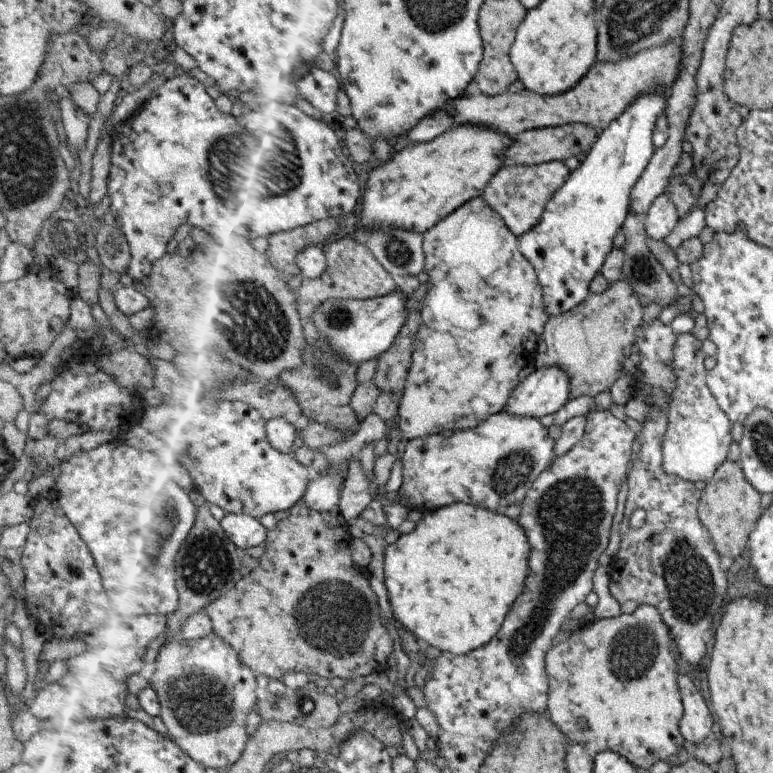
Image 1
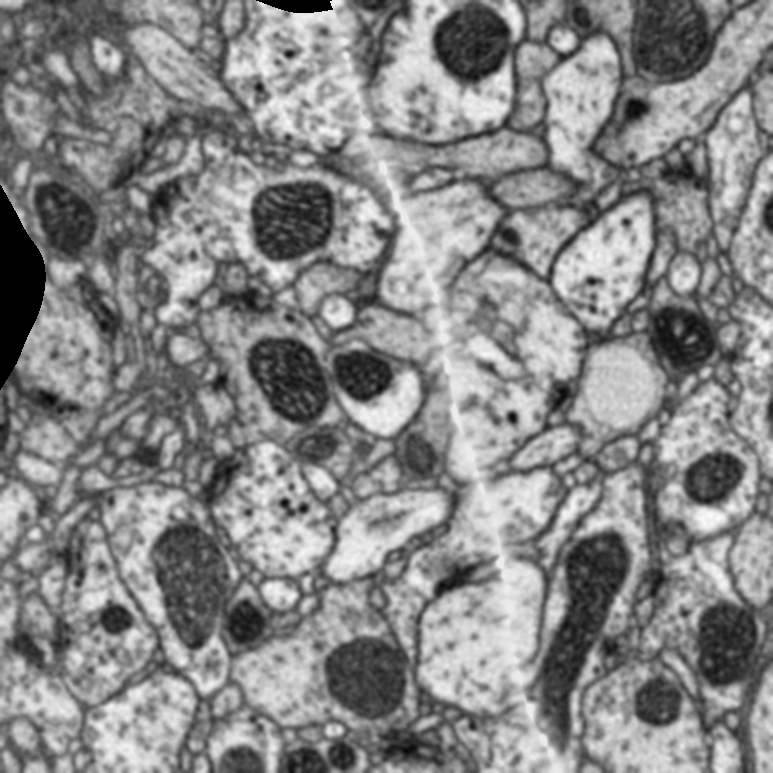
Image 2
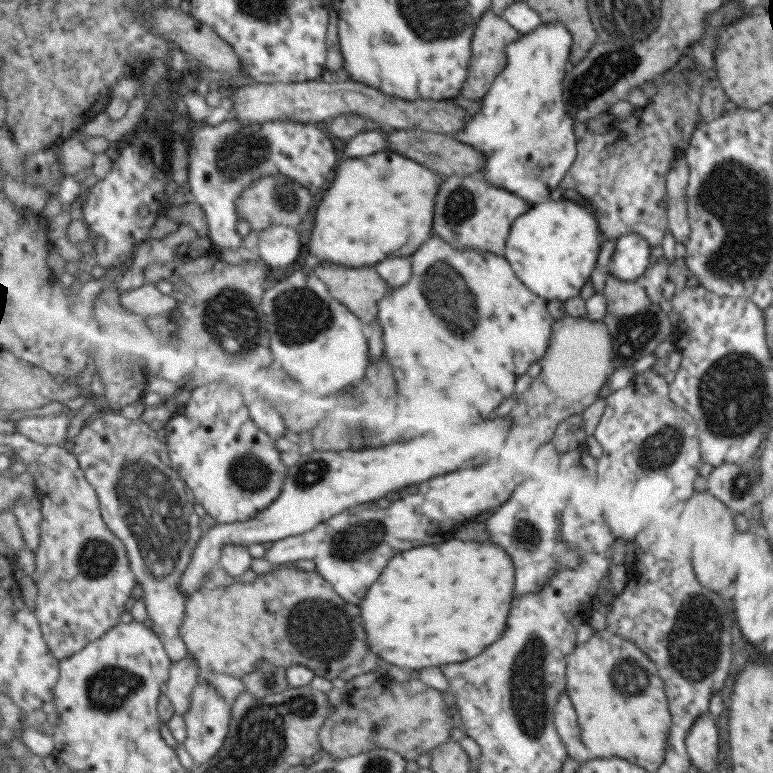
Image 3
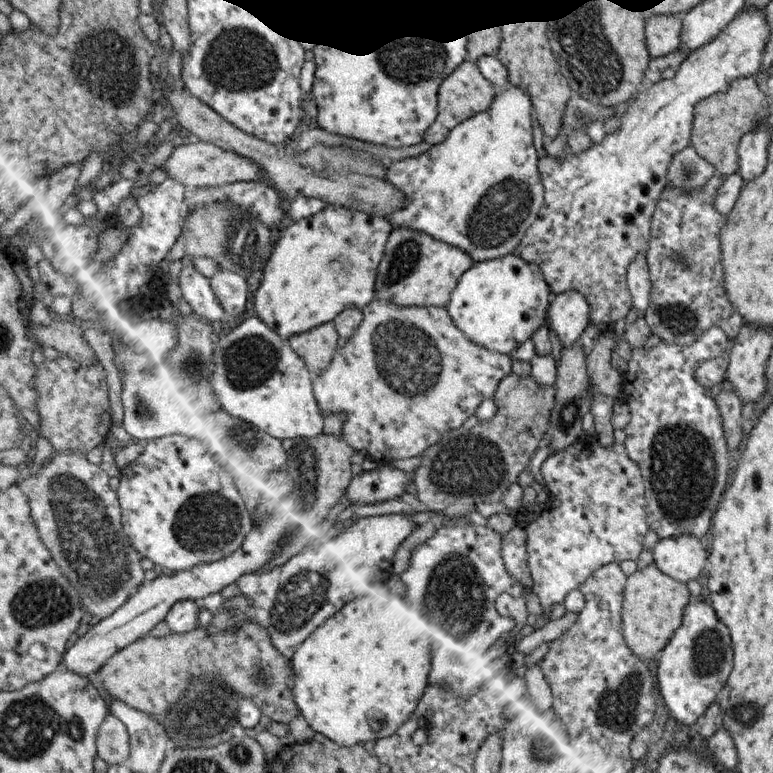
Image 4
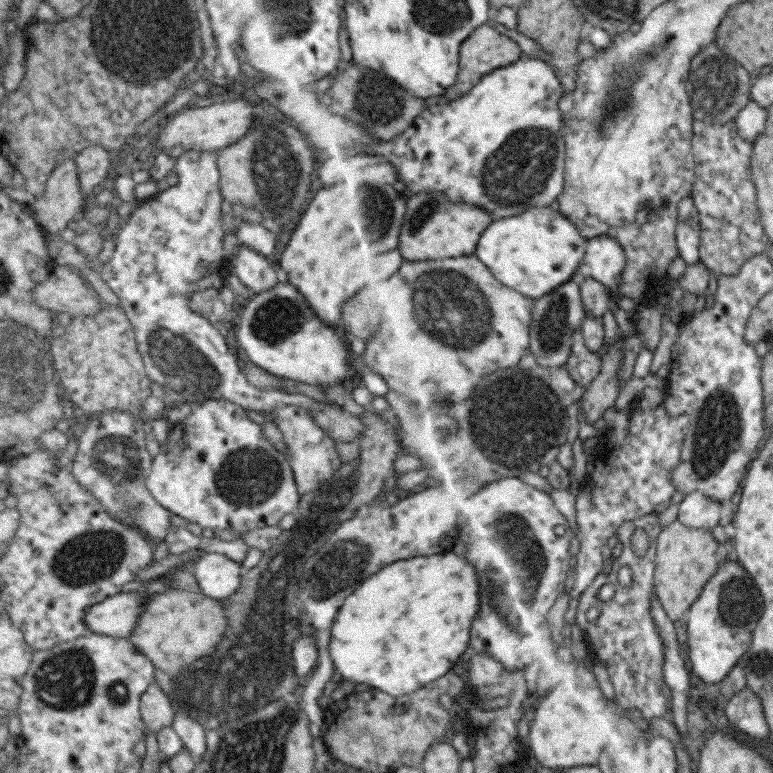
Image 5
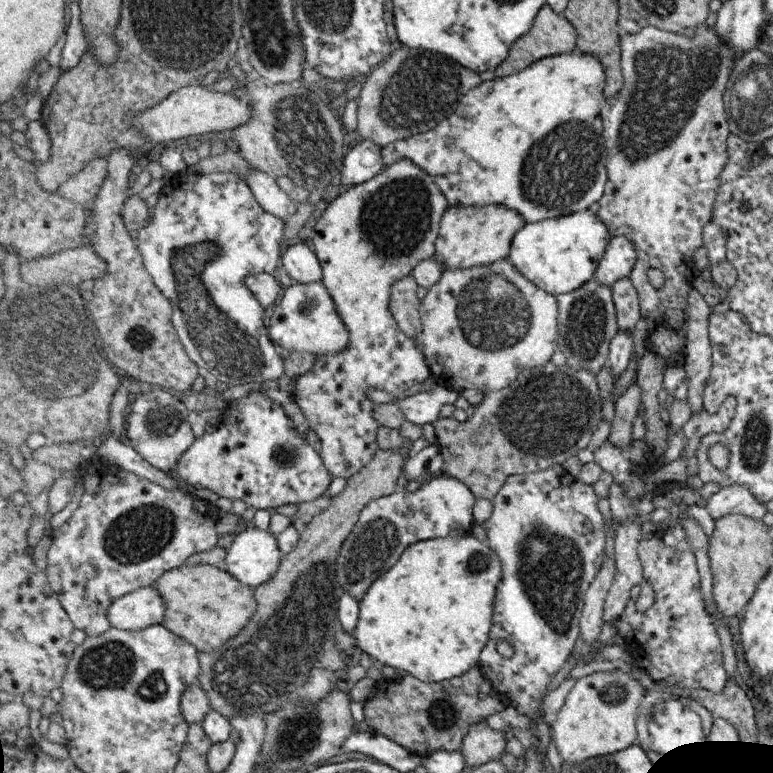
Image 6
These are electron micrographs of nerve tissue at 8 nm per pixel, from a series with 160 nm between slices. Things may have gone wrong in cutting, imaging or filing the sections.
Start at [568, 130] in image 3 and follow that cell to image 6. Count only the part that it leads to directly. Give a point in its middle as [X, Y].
[536, 141]

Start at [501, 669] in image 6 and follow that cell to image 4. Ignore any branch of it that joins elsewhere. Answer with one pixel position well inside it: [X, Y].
[454, 579]

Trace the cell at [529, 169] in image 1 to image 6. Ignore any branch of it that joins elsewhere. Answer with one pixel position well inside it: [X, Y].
[469, 236]

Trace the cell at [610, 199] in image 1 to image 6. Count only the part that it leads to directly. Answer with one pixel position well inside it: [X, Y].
[560, 255]

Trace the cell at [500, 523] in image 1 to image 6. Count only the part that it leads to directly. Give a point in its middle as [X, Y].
[432, 614]

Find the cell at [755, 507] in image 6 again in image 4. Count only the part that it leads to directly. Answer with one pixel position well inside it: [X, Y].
[682, 559]

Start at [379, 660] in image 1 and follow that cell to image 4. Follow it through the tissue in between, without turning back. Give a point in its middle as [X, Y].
[153, 674]

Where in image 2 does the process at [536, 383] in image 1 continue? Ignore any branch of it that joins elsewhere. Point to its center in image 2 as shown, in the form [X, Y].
[554, 444]

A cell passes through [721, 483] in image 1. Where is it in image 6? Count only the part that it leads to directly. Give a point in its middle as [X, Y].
[739, 550]

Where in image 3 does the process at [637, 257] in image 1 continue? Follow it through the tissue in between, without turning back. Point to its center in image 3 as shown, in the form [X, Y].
[639, 326]

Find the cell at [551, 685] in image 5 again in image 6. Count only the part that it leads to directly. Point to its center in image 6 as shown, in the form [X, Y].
[592, 620]

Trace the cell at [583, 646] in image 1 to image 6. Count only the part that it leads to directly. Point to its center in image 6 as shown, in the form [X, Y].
[600, 717]

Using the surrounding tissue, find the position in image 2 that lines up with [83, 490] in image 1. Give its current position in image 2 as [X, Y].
[127, 536]

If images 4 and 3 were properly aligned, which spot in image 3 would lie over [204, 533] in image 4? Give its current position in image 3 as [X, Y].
[244, 483]

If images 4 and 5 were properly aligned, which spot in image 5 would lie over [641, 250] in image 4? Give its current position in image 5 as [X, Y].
[686, 175]

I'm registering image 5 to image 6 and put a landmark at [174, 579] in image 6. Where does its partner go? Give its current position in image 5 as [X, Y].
[127, 598]

